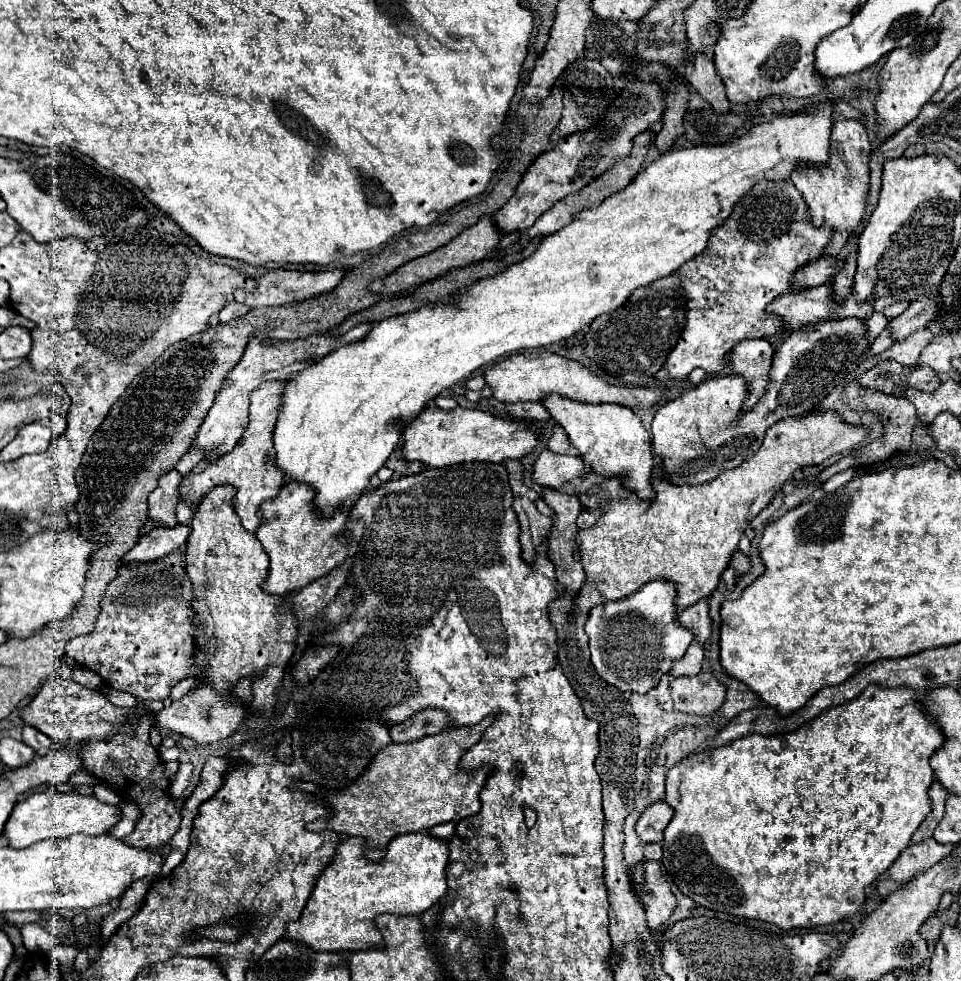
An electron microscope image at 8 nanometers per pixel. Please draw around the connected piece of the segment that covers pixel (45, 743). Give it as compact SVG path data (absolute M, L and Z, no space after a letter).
M33 726L23 728L23 742L29 744L29 748L33 748L35 752L43 752L43 750L51 748L51 738L47 738L43 732L35 730Z

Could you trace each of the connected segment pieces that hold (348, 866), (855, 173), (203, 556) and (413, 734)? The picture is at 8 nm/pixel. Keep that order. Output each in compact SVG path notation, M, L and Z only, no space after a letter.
M427 832L401 834L389 842L387 854L381 862L367 860L363 844L365 840L359 836L343 838L339 842L333 862L315 882L303 916L289 924L287 938L303 942L317 952L383 948L385 940L375 926L375 918L379 914L415 916L429 910L447 894L445 868L449 848L445 840Z
M843 120L833 124L831 132L831 160L827 166L799 170L791 176L795 188L801 192L811 222L815 226L833 228L833 236L825 248L827 256L837 256L847 244L849 236L863 222L863 214L867 208L867 192L869 192L869 156L871 144L867 138L867 130L857 120Z
M219 486L207 492L191 518L193 532L185 550L187 574L195 592L191 606L197 614L195 640L201 648L197 664L201 664L203 672L199 678L203 684L225 694L239 678L253 672L263 674L253 682L255 694L251 708L265 710L271 716L275 706L273 694L281 686L283 670L295 652L297 618L285 604L285 596L263 592L261 584L269 572L269 556L257 536L241 526L233 508L233 496L235 488L231 486Z
M427 708L417 712L417 716L411 716L411 720L397 724L391 728L393 742L411 742L419 740L431 734L439 734L451 726L451 718L447 712L437 708Z

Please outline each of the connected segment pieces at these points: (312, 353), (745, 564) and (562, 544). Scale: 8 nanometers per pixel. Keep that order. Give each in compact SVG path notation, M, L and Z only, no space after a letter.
M315 334L315 336L307 336L303 340L293 340L293 342L261 342L257 338L251 338L247 342L247 348L241 356L241 360L235 364L235 368L231 368L231 372L225 376L219 392L215 394L215 402L209 408L207 416L203 418L197 436L193 438L191 448L203 450L205 458L209 458L209 454L227 454L231 452L231 448L235 448L235 444L239 442L243 428L247 426L247 410L249 410L249 394L259 388L263 382L269 380L285 380L287 376L291 376L291 372L299 372L301 368L305 368L307 364L311 364L311 360L321 360L323 356L327 356L327 352L333 352L337 346L341 344L341 338L333 338L333 336L325 336L325 334Z
M737 550L737 552L735 552L735 556L733 556L733 560L731 560L729 570L723 574L723 580L725 580L725 582L729 582L729 584L735 584L735 582L737 582L735 578L743 576L743 574L745 574L745 572L749 572L749 570L751 570L749 560L743 556L743 552L741 552L741 550Z
M545 488L543 494L545 494L543 500L547 502L547 506L555 512L555 516L553 516L553 534L549 536L549 560L551 560L553 566L555 566L555 576L557 576L557 580L565 586L565 590L567 590L571 596L575 596L575 594L581 590L583 582L585 582L583 566L577 564L575 558L573 558L575 548L577 548L577 544L575 544L575 534L577 534L577 530L579 530L577 524L575 524L575 520L577 520L579 512L581 512L581 506L579 506L577 496L571 496L571 494L563 494L563 492L549 490L549 488Z

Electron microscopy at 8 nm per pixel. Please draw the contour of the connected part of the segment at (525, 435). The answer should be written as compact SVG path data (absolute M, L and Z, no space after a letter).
M425 408L411 424L403 428L403 454L407 460L417 460L427 464L429 468L445 468L461 462L505 462L505 460L521 460L541 440L541 428L531 426L527 422L497 418L483 410L439 410Z

